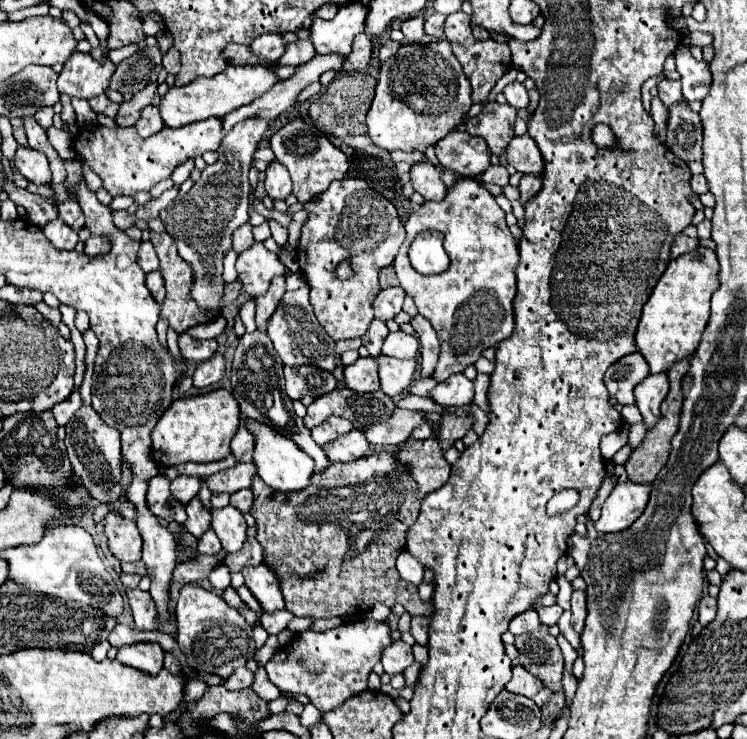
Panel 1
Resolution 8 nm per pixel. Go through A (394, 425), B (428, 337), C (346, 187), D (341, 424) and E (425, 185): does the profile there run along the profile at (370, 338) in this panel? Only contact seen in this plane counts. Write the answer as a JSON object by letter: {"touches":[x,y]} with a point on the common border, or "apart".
{"A":"apart","B":"apart","C":{"touches":[367,327]},"D":"apart","E":"apart"}

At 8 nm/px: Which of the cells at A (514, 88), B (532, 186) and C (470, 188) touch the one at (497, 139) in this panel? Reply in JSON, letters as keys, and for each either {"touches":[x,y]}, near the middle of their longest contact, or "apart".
{"A":{"touches":[512,105]},"B":"apart","C":"apart"}

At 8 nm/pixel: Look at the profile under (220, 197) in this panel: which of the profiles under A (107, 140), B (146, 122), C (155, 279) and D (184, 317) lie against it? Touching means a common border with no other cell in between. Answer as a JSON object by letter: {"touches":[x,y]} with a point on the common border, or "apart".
{"A":{"touches":[221,141]},"B":"apart","C":"apart","D":{"touches":[191,270]}}

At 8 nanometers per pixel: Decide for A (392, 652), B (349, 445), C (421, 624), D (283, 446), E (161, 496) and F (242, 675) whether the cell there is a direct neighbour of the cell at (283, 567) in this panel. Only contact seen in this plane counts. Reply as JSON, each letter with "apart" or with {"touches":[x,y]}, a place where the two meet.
{"A":"apart","B":{"touches":[349,461]},"C":{"touches":[421,615]},"D":{"touches":[284,491]},"E":"apart","F":"apart"}

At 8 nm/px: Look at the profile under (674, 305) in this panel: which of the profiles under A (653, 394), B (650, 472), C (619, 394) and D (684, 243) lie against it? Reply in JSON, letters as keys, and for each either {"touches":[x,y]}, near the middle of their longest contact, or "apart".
{"A":{"touches":[657,373]},"B":{"touches":[677,362]},"C":{"touches":[645,360]},"D":{"touches":[684,253]}}

